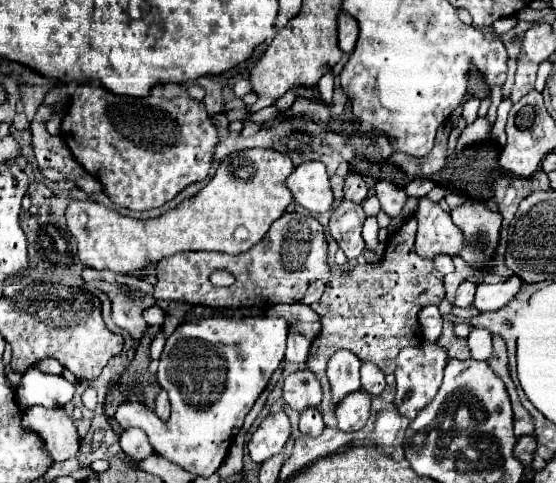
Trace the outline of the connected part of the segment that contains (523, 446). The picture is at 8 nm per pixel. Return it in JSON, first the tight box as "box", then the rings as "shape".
{"box":[514,436,536,466],"shape":[[[520,436],[516,446],[514,446],[514,458],[518,458],[524,466],[528,466],[532,462],[534,446],[536,446],[536,438],[534,436]]]}

